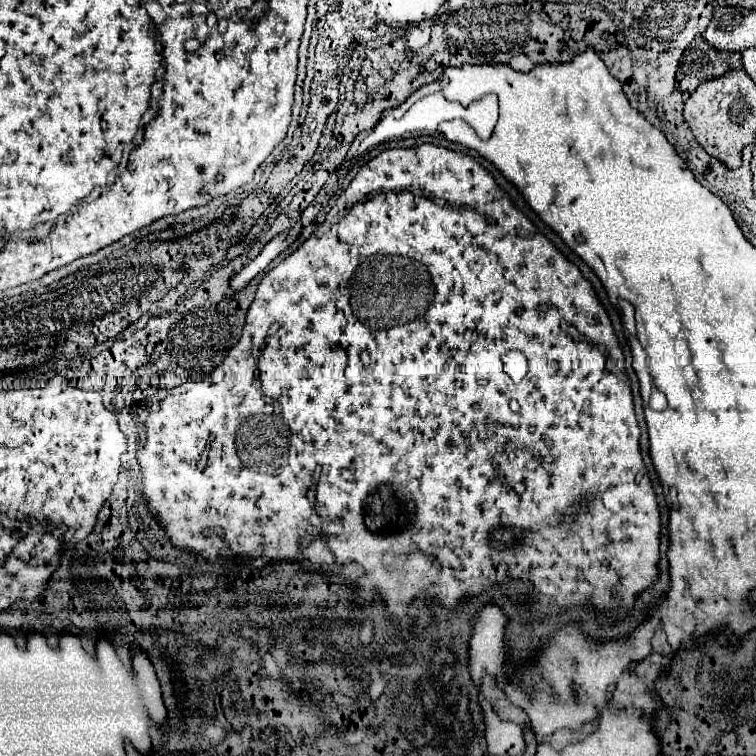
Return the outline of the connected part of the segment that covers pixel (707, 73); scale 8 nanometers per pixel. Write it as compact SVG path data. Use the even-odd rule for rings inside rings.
M703 38L691 42L687 52L683 52L677 68L677 88L685 94L693 94L695 88L711 78L719 78L725 72L741 68L739 52L715 50Z

